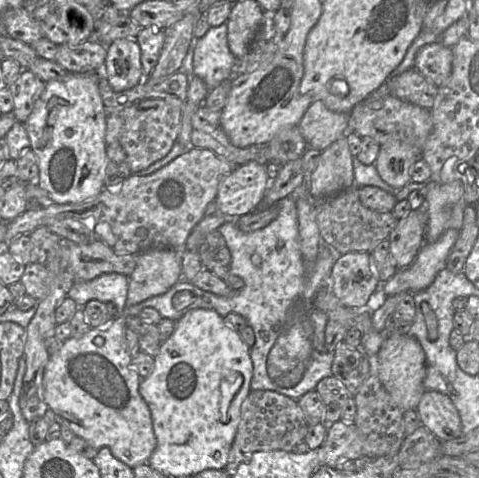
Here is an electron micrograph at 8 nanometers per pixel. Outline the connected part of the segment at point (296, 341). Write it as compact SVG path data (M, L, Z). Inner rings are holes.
M287 196L273 206L278 207L278 216L262 229L246 233L239 230L235 222L225 222L217 229L223 235L226 241L225 246L231 253L229 272L244 281L243 288L233 292L232 295L218 296L196 287L190 281L180 280L164 294L148 298L127 308L128 276L120 273L105 273L89 281L75 281L68 292L68 297L73 299L79 307L83 307L90 300L112 302L116 305L118 316L123 317L138 316L146 307L156 309L163 318L169 318L175 322L188 311L197 308L214 310L222 317L230 313L240 314L247 320L256 337L254 345L250 348L253 363L251 390L275 391L298 400L308 391L314 390L320 380L332 375L334 351L328 350L325 345L325 328L329 318L325 312L317 308L315 298L322 288L332 286L332 268L342 254L324 242L320 235L317 261L313 273L308 273L303 264L299 245L298 216L294 198Z

